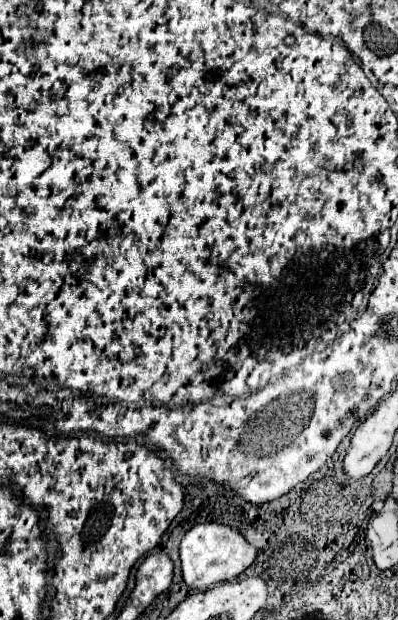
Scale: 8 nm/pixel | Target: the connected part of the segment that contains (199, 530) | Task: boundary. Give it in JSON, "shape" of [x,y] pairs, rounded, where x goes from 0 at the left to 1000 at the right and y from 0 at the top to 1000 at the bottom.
{"shape":[[[500,844],[480,850],[455,869],[450,898],[465,944],[480,950],[520,950],[540,940],[585,937],[601,931],[641,905],[646,885],[626,879],[585,850],[555,844]]]}

